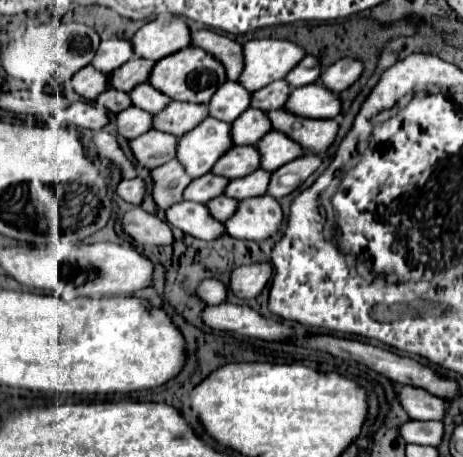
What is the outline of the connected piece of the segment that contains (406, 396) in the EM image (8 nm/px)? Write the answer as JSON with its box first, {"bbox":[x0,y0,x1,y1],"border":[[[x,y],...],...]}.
{"bbox":[397,384,447,420],"border":[[[397,384],[401,404],[413,420],[443,420],[447,412],[447,402],[443,398],[431,396],[429,392],[413,386]]]}

